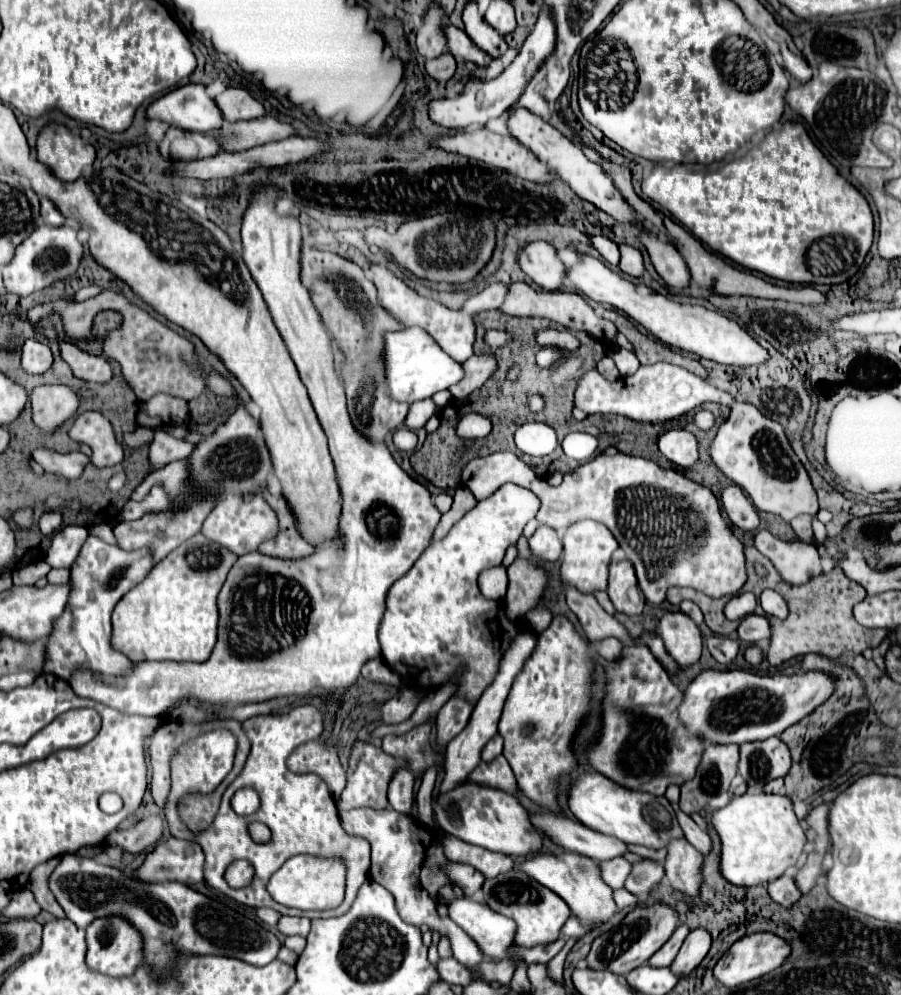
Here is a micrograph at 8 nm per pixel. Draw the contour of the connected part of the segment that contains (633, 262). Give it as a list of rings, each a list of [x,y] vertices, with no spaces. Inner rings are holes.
[[[620,244],[620,270],[630,276],[642,276],[644,262],[638,248],[632,248],[628,244]]]

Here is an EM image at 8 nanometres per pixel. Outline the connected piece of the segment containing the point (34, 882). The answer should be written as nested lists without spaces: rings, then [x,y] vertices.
[[[52,858],[40,866],[36,866],[30,874],[30,882],[28,882],[28,890],[32,890],[36,902],[40,904],[42,910],[48,910],[50,914],[54,914],[56,918],[64,918],[64,910],[58,906],[58,902],[54,900],[54,896],[50,894],[48,886],[46,886],[46,878],[50,876],[50,870],[54,870],[54,866],[58,864],[58,858]]]

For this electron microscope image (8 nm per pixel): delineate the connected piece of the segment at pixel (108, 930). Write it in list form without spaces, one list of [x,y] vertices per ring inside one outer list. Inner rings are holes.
[[[108,916],[108,918],[98,918],[92,920],[86,928],[86,942],[88,942],[88,954],[86,954],[86,964],[102,974],[110,976],[130,976],[142,962],[142,934],[128,922],[122,920],[120,916]]]

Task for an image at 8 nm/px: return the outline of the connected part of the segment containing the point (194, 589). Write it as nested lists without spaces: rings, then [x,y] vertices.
[[[196,534],[176,550],[172,550],[164,560],[160,560],[152,574],[148,574],[138,586],[122,596],[112,614],[112,640],[114,650],[120,650],[130,660],[176,660],[176,662],[204,662],[216,642],[218,610],[216,598],[230,566],[238,558],[230,554],[224,546],[210,542],[206,536]]]

